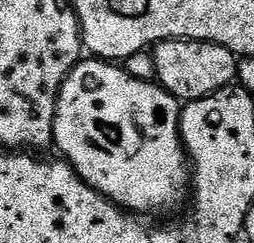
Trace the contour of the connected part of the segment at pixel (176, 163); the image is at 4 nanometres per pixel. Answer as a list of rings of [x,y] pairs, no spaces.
[[[82,59],[74,66],[74,70],[64,79],[62,90],[58,93],[56,103],[56,119],[54,120],[54,145],[59,149],[61,156],[74,168],[100,195],[104,195],[109,201],[115,201],[119,207],[131,213],[139,215],[151,215],[150,213],[170,213],[178,209],[182,204],[187,204],[188,190],[192,185],[192,169],[188,164],[186,147],[182,143],[182,111],[178,98],[173,97],[167,89],[153,81],[141,81],[132,79],[132,75],[126,73],[121,64],[111,63],[101,59]]]

